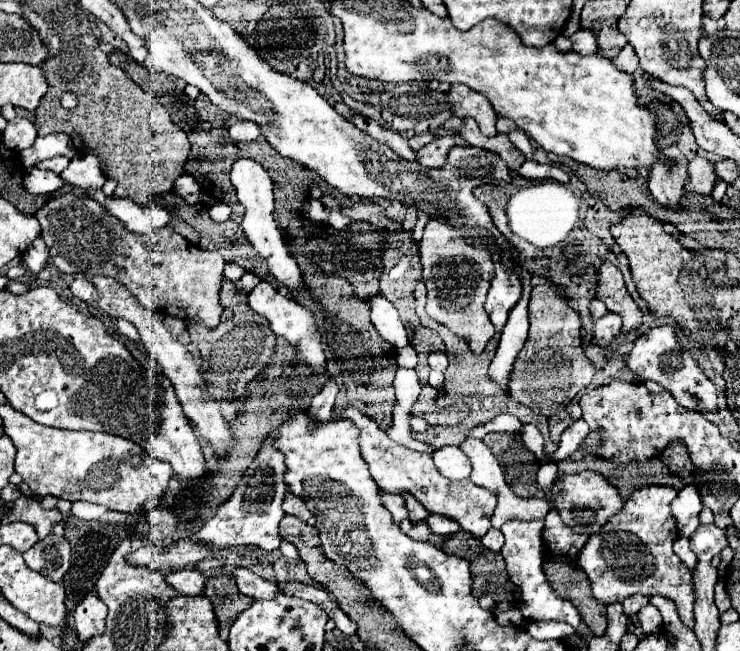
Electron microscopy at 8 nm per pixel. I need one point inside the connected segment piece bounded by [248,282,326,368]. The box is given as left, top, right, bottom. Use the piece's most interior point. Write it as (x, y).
(287, 318)

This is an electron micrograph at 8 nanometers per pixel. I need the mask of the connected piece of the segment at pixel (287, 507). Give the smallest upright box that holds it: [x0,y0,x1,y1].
[284,492,312,522]

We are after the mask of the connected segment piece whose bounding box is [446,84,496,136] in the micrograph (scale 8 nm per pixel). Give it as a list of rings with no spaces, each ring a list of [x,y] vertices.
[[[452,84],[446,94],[448,94],[448,102],[452,104],[454,116],[460,116],[460,118],[470,116],[478,122],[482,134],[486,134],[486,136],[496,134],[496,128],[494,128],[496,112],[486,96],[474,92],[472,88],[468,88],[464,84]]]

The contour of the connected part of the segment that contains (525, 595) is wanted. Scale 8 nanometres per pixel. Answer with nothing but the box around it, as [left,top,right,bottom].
[502,520,580,628]

